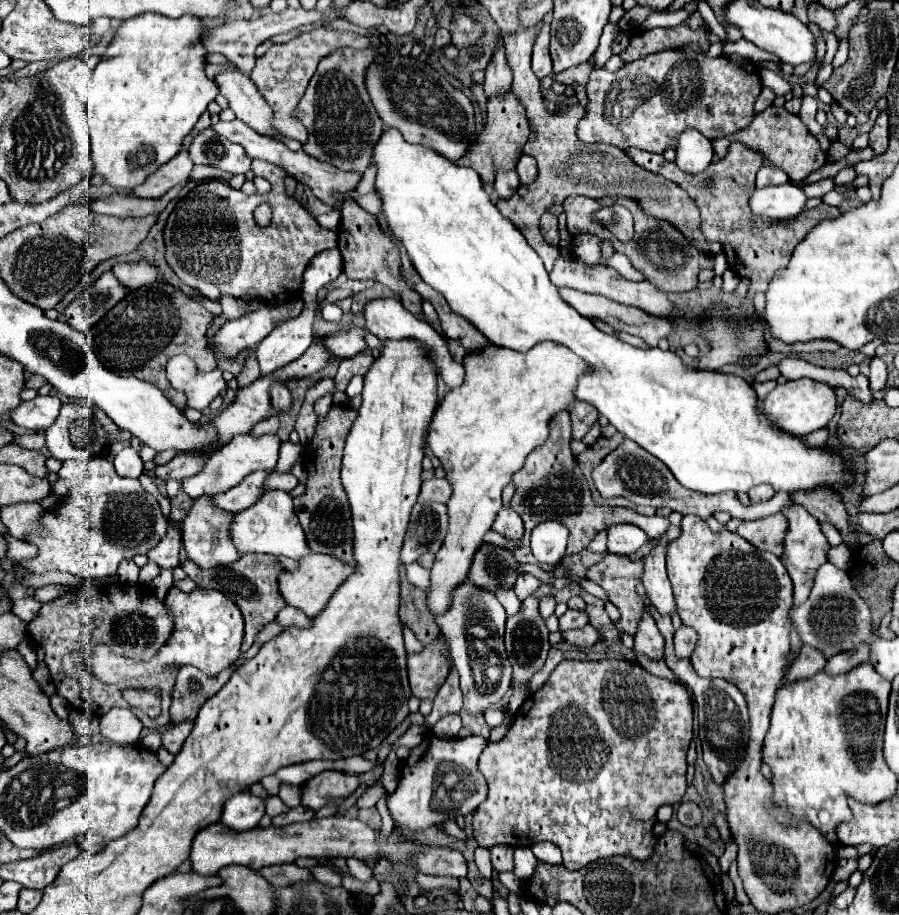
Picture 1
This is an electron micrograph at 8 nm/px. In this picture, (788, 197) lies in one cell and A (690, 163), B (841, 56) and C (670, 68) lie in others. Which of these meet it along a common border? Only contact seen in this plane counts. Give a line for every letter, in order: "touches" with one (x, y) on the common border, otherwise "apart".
A: apart
B: apart
C: apart

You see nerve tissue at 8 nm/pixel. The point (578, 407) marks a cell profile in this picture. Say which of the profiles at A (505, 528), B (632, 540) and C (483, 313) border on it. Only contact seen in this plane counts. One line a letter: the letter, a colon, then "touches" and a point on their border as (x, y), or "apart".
A: apart
B: apart
C: touches (590, 404)

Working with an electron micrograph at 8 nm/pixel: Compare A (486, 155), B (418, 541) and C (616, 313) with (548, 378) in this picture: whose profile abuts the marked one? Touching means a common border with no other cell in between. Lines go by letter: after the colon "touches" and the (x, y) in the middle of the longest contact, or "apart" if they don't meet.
A: apart
B: touches (447, 529)
C: apart

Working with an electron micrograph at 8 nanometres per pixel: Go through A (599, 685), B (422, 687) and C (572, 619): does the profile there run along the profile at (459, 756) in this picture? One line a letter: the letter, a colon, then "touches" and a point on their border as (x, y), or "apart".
A: touches (484, 778)
B: apart
C: apart

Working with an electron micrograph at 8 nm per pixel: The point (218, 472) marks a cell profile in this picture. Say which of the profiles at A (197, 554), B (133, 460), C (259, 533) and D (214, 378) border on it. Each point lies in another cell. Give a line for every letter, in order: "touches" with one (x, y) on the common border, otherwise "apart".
A: touches (203, 495)
B: apart
C: apart
D: apart

